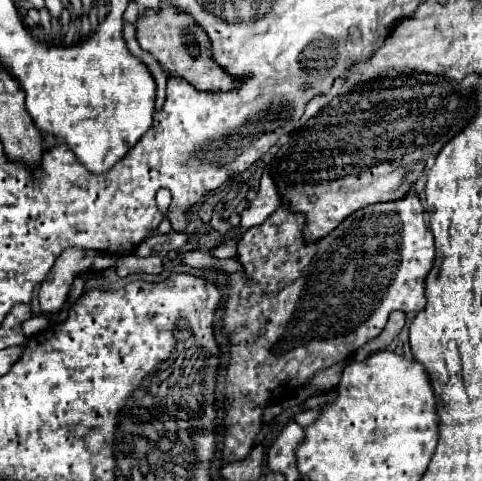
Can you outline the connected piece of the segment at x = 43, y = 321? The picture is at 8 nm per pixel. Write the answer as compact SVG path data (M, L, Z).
M36 315L36 317L30 317L28 321L22 323L22 331L24 331L26 337L32 337L32 335L36 335L38 331L42 331L46 325L48 325L48 319L42 317L42 315Z

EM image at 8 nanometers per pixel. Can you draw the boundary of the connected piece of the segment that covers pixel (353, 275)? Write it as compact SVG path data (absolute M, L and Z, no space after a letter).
M412 189L406 193L406 197L398 199L398 201L388 201L388 203L374 203L374 205L368 205L356 213L352 213L350 217L346 217L330 235L318 239L318 241L312 241L308 243L304 239L304 225L306 225L306 217L302 213L296 213L292 211L288 205L280 205L264 223L256 225L256 227L250 227L240 243L238 243L238 259L246 271L246 275L240 275L240 273L232 273L230 277L230 291L228 291L228 299L226 299L226 315L224 315L224 329L226 333L230 335L232 339L232 347L230 347L230 365L228 365L228 379L226 379L226 441L224 441L224 461L232 463L232 461L242 461L248 457L248 453L252 451L254 447L254 441L262 429L262 413L264 409L272 403L272 395L274 395L274 401L280 401L284 399L288 393L296 391L298 387L306 385L320 369L326 369L326 367L332 367L336 363L344 363L348 361L354 351L358 347L362 347L364 343L368 343L370 339L378 337L380 331L384 329L386 325L386 319L392 311L402 311L402 313L418 313L424 305L426 305L426 297L422 293L422 283L432 267L432 261L434 261L434 237L432 237L432 231L426 227L426 221L424 221L424 207L420 203L420 197L418 193Z

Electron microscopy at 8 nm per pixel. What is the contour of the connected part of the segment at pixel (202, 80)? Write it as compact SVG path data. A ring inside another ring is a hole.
M174 7L146 11L146 15L136 23L136 37L140 47L156 57L164 73L182 77L200 91L232 91L240 85L240 79L232 77L214 61L208 35L194 23L194 19L174 11Z

